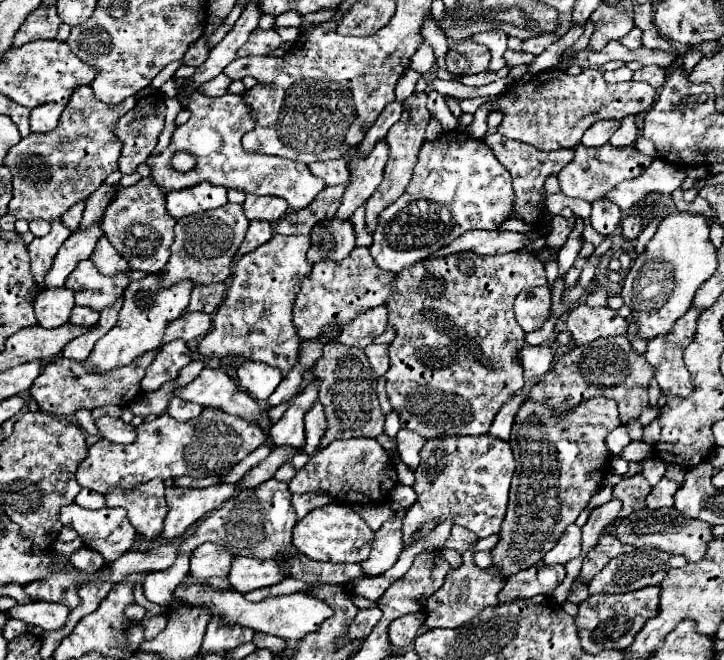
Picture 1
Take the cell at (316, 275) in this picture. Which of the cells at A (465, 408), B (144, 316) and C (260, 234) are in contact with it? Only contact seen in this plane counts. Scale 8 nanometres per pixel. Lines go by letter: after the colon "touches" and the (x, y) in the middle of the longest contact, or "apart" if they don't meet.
A: touches (392, 288)
B: apart
C: apart

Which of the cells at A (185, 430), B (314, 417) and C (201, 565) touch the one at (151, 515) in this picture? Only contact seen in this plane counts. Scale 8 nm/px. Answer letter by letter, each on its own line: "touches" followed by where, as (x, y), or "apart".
A: touches (135, 487)
B: apart
C: apart

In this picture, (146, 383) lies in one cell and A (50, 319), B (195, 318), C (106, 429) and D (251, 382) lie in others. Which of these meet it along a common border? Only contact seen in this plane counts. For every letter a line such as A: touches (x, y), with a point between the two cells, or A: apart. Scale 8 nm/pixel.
A: apart
B: touches (175, 339)
C: apart
D: apart

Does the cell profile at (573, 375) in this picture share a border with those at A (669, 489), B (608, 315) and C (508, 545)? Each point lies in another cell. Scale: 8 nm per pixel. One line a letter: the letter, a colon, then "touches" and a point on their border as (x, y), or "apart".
A: apart
B: touches (598, 338)
C: touches (578, 403)

